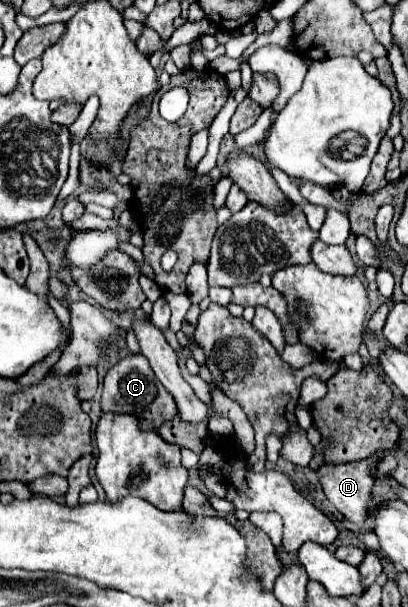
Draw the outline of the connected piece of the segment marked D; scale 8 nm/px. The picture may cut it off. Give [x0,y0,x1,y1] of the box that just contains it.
[315,458,377,524]

